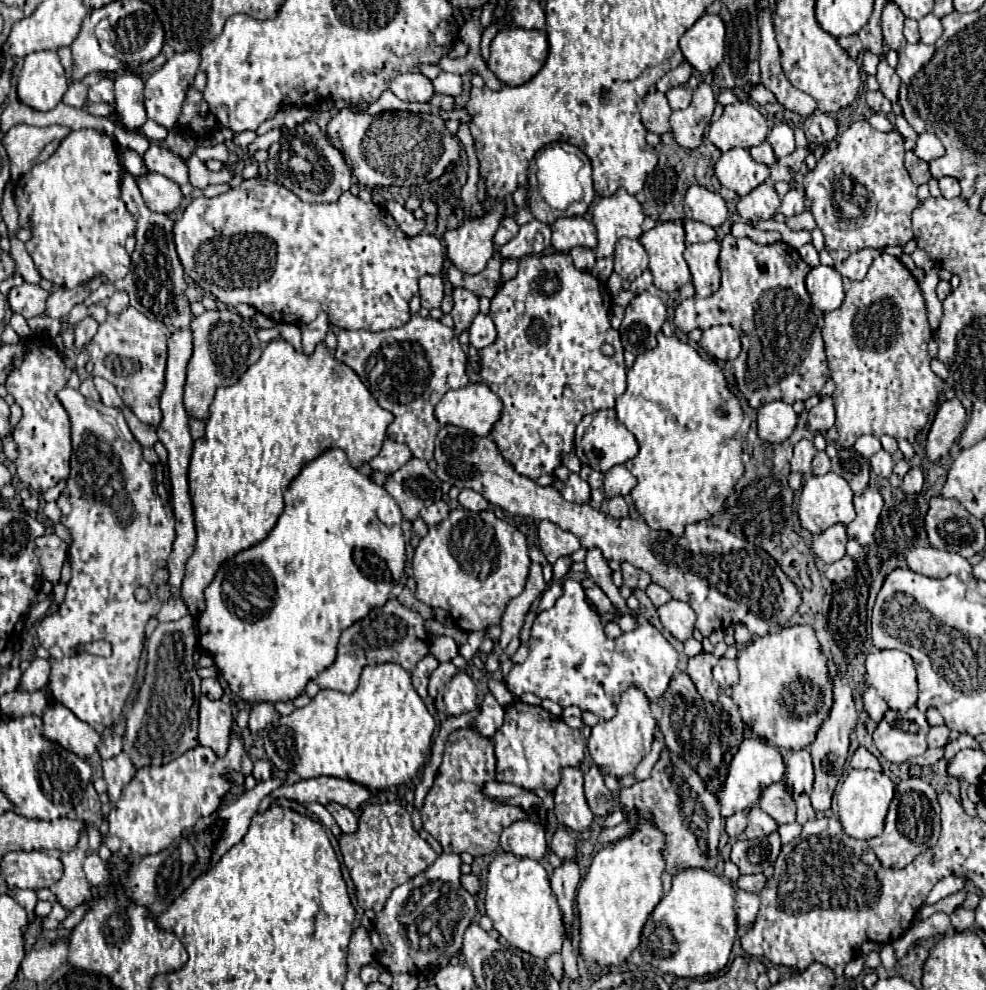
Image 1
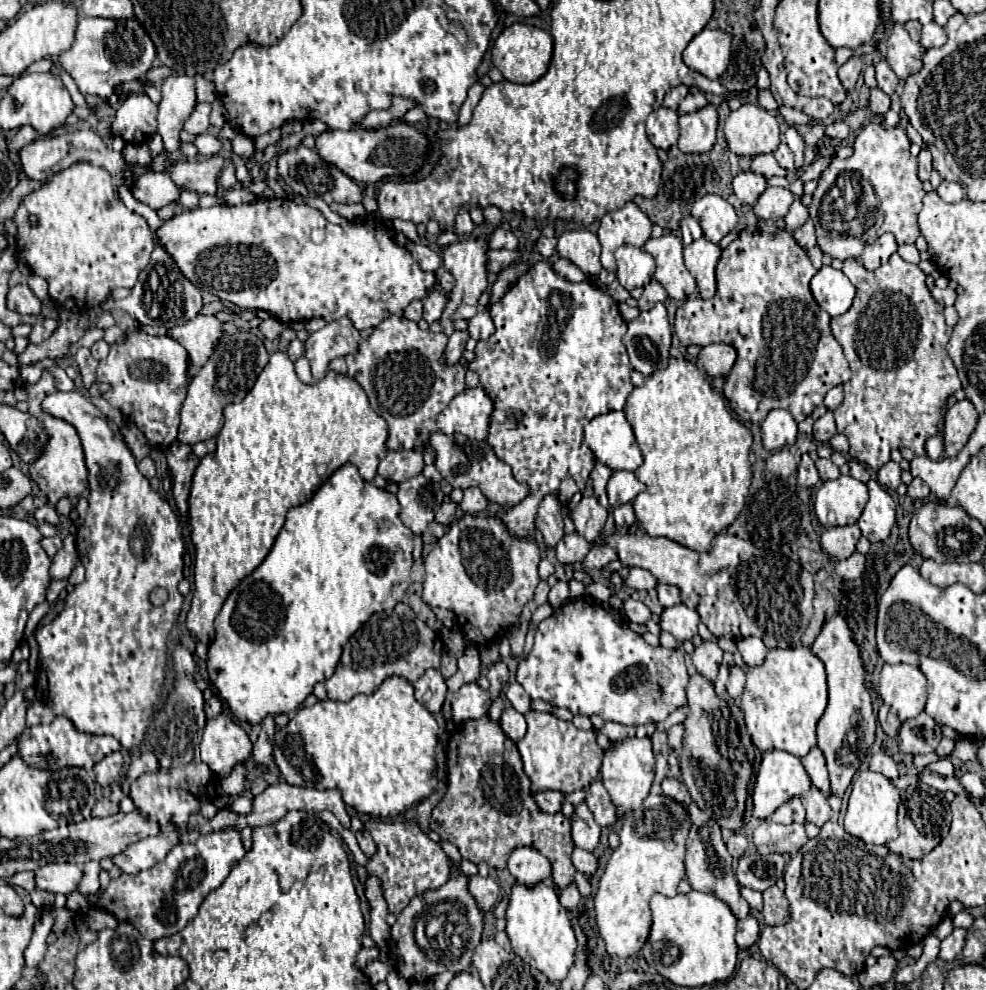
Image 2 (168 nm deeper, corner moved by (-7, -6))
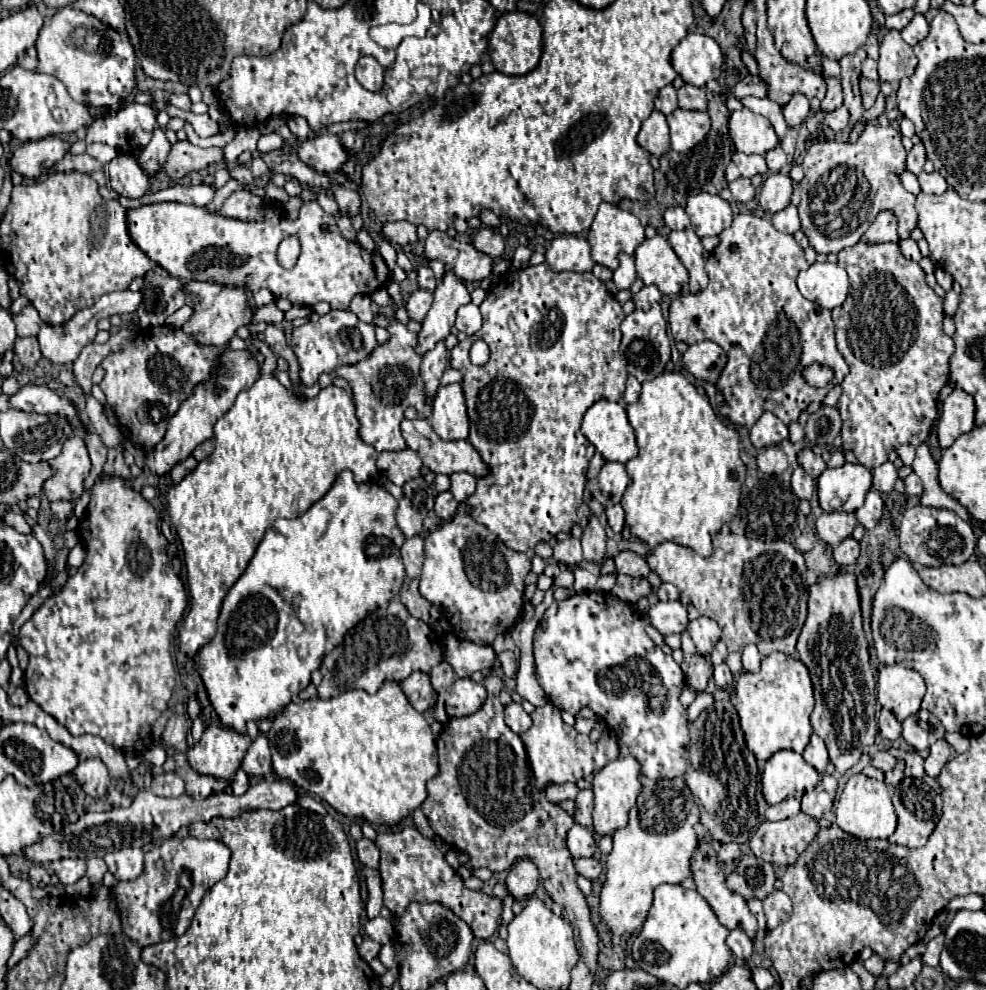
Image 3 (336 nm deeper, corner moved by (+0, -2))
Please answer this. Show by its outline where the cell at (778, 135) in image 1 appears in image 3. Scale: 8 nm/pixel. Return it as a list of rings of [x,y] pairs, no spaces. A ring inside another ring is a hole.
[[[781,146],[769,150],[769,152],[765,154],[765,160],[767,160],[767,168],[769,168],[771,172],[779,172],[779,170],[787,164],[787,158],[785,158],[785,152],[781,150]]]

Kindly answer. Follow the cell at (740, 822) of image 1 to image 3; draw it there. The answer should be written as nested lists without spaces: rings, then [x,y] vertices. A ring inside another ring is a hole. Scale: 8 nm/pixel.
[[[731,842],[731,844],[721,844],[721,848],[717,850],[717,860],[719,864],[725,864],[725,866],[731,866],[739,860],[741,852],[739,852],[739,844]]]

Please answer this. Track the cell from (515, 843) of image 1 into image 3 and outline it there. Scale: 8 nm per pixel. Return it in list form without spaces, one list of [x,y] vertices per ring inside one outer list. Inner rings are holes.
[[[521,858],[509,870],[509,876],[507,876],[505,884],[507,884],[507,890],[517,900],[525,900],[527,896],[533,896],[535,894],[535,888],[539,884],[539,870],[537,870],[537,866],[531,860]]]

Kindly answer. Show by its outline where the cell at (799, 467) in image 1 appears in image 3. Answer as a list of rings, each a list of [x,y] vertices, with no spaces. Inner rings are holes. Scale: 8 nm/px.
[[[801,466],[795,468],[793,472],[793,478],[791,478],[791,486],[793,486],[793,494],[797,498],[805,498],[805,500],[811,500],[813,492],[815,492],[815,480],[805,474],[805,470]]]

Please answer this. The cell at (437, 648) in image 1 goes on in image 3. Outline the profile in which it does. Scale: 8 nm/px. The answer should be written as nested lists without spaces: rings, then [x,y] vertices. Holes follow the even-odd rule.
[[[441,662],[437,666],[433,666],[431,670],[431,684],[433,684],[433,690],[439,694],[443,692],[445,688],[449,688],[453,682],[455,682],[455,672],[453,668],[447,664],[447,662]]]

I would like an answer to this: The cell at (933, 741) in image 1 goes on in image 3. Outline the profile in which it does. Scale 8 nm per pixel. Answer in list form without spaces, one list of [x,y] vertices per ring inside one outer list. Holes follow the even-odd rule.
[[[937,740],[931,748],[929,748],[929,756],[925,758],[925,772],[929,776],[937,774],[951,758],[951,746],[945,740]]]

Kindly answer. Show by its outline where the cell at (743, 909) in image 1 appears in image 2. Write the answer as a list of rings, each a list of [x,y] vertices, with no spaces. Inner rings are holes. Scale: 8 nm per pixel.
[[[748,914],[748,916],[742,918],[742,920],[738,920],[736,944],[738,944],[740,948],[750,948],[750,946],[758,940],[758,934],[760,934],[760,930],[758,930],[758,920],[756,920],[752,914]]]

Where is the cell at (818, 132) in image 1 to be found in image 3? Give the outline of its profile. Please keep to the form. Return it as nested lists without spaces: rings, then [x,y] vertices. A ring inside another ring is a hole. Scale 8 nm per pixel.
[[[841,106],[841,108],[825,114],[825,120],[823,120],[823,122],[825,122],[831,130],[841,132],[841,130],[849,124],[849,110],[847,110],[845,106]]]

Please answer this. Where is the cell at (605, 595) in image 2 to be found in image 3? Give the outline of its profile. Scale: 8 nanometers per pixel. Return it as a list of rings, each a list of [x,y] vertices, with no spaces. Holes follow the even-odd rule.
[[[625,574],[617,576],[617,584],[611,590],[615,596],[619,596],[625,602],[635,604],[639,598],[649,598],[653,594],[651,584],[647,578],[631,578]]]

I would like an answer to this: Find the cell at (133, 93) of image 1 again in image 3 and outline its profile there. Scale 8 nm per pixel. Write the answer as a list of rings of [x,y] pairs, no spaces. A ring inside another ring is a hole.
[[[129,104],[111,118],[97,118],[87,128],[87,144],[103,142],[115,146],[121,154],[133,154],[143,148],[157,126],[155,112],[147,104]]]

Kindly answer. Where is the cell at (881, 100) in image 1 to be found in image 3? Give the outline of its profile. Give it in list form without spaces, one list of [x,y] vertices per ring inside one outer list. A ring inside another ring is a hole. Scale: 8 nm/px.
[[[861,78],[861,96],[863,96],[863,106],[865,108],[871,108],[873,106],[877,94],[879,94],[879,82],[877,80]]]

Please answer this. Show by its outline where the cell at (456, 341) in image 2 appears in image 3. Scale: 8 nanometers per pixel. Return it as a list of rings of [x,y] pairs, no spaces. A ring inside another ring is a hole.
[[[439,342],[431,352],[427,352],[423,356],[423,364],[421,364],[421,376],[425,382],[427,404],[431,404],[431,400],[435,398],[445,368],[447,368],[447,348],[443,342]]]

